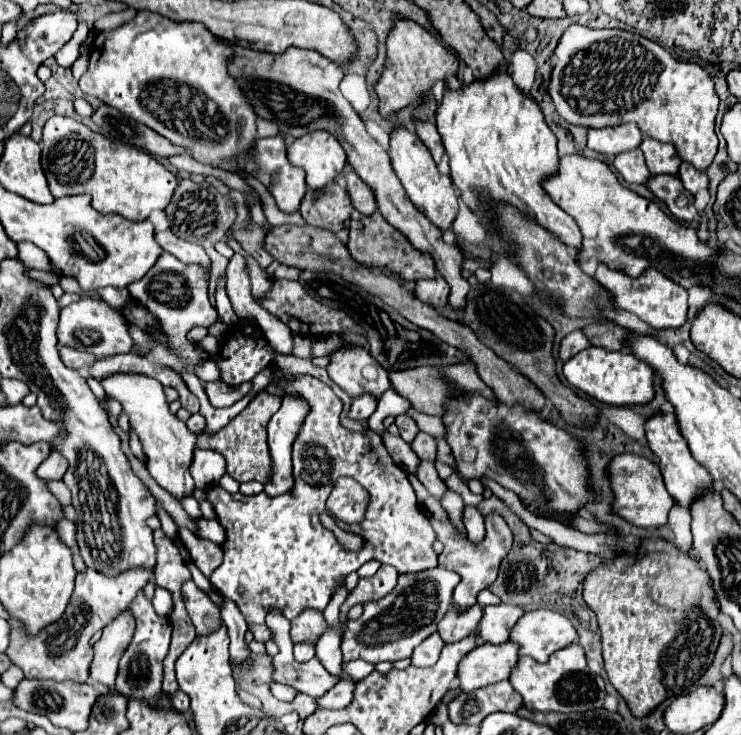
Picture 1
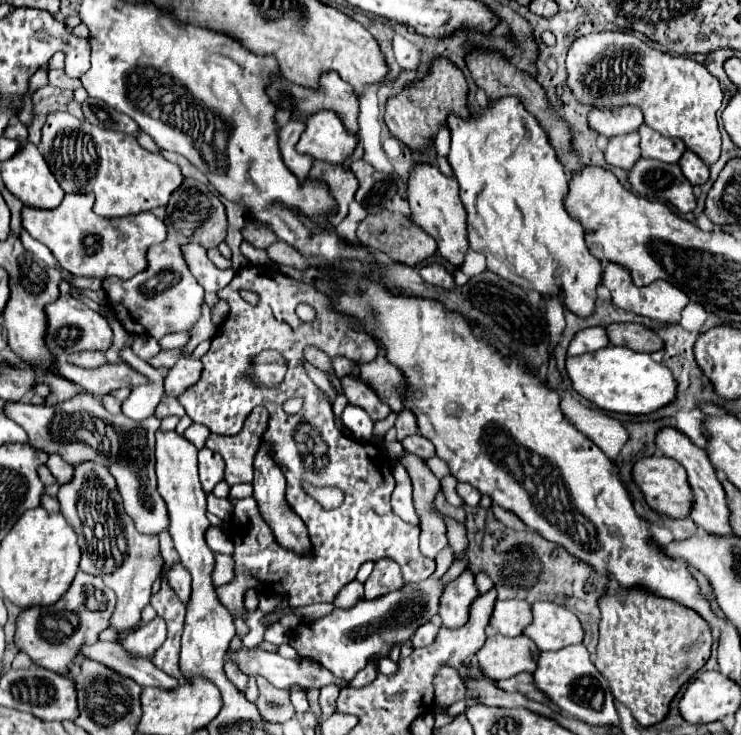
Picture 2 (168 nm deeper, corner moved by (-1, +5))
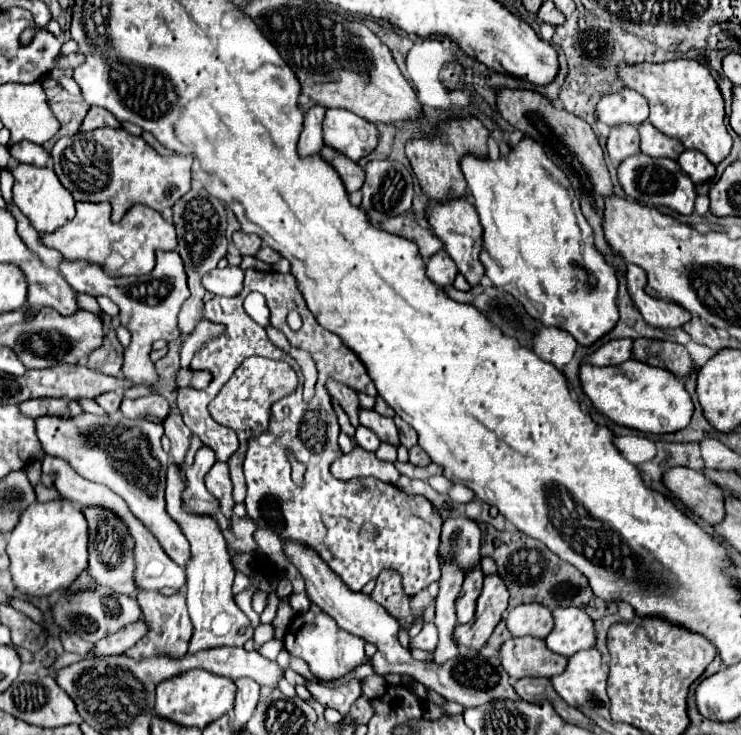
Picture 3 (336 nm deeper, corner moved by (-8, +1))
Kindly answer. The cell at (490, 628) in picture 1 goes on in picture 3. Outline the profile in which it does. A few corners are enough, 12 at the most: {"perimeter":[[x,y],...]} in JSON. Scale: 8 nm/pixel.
{"perimeter":[[542,604],[510,608],[512,636],[544,638],[552,612]]}

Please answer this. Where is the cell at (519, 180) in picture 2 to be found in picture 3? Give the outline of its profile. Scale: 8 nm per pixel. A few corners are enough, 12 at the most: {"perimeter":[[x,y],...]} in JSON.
{"perimeter":[[530,136],[460,166],[492,284],[590,346],[616,272]]}

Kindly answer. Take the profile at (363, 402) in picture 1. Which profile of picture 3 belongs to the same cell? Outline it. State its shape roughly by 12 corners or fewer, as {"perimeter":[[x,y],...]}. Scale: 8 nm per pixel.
{"perimeter":[[364,426],[356,428],[356,442],[368,452],[376,452],[378,436]]}

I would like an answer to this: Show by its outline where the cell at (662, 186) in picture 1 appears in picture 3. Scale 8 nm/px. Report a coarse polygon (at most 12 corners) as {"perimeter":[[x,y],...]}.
{"perimeter":[[630,156],[618,180],[632,200],[690,216],[696,188],[676,160]]}

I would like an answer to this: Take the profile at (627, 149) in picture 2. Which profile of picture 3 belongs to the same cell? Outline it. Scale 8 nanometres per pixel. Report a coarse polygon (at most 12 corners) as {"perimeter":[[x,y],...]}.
{"perimeter":[[632,126],[612,128],[608,154],[612,164],[640,152],[640,134]]}

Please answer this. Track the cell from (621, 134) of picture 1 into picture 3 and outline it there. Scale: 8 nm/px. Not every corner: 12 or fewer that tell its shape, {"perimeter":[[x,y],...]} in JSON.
{"perimeter":[[632,90],[598,102],[598,120],[608,126],[640,126],[648,102]]}

